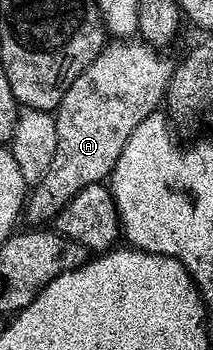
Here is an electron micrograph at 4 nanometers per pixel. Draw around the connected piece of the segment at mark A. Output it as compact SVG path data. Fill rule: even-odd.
M113 40L75 76L75 84L63 92L55 111L59 132L55 160L51 160L43 180L32 187L25 203L23 214L33 221L30 223L52 223L80 190L108 179L131 132L147 116L158 113L165 101L175 62L161 54L160 49L140 40Z

